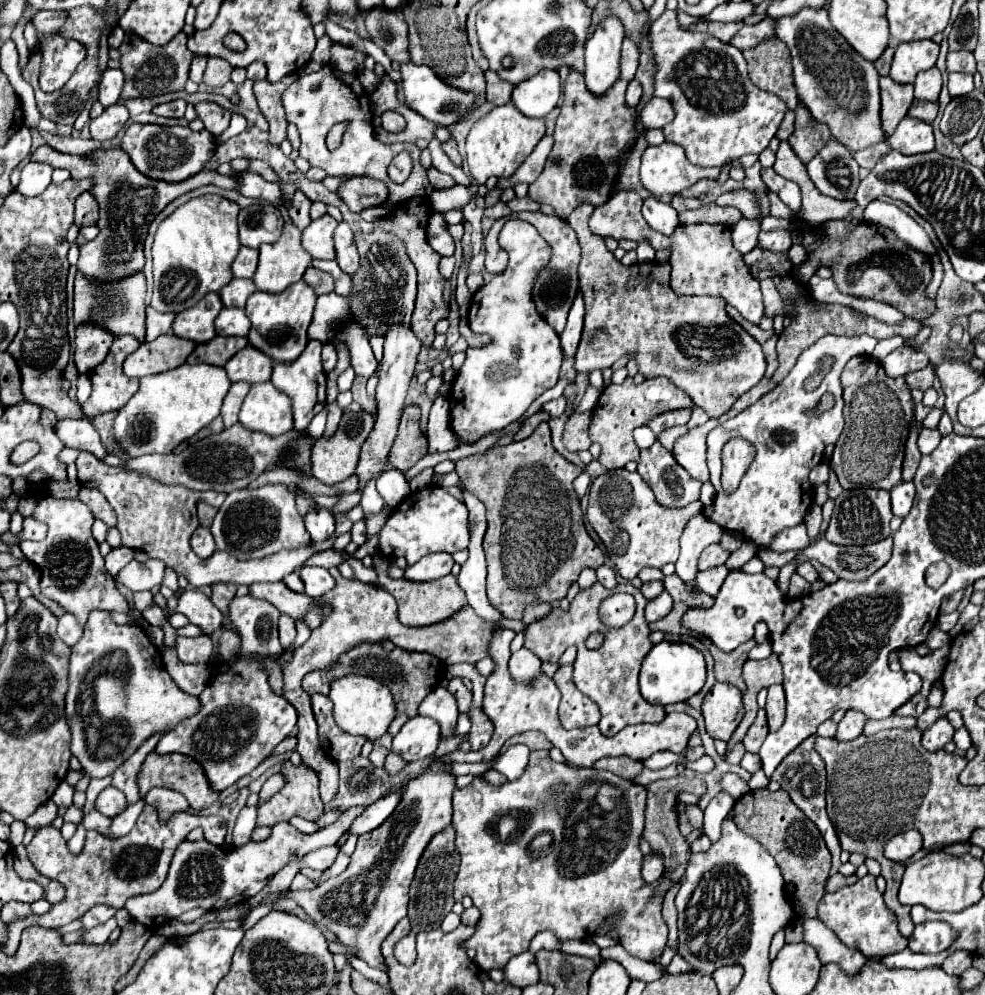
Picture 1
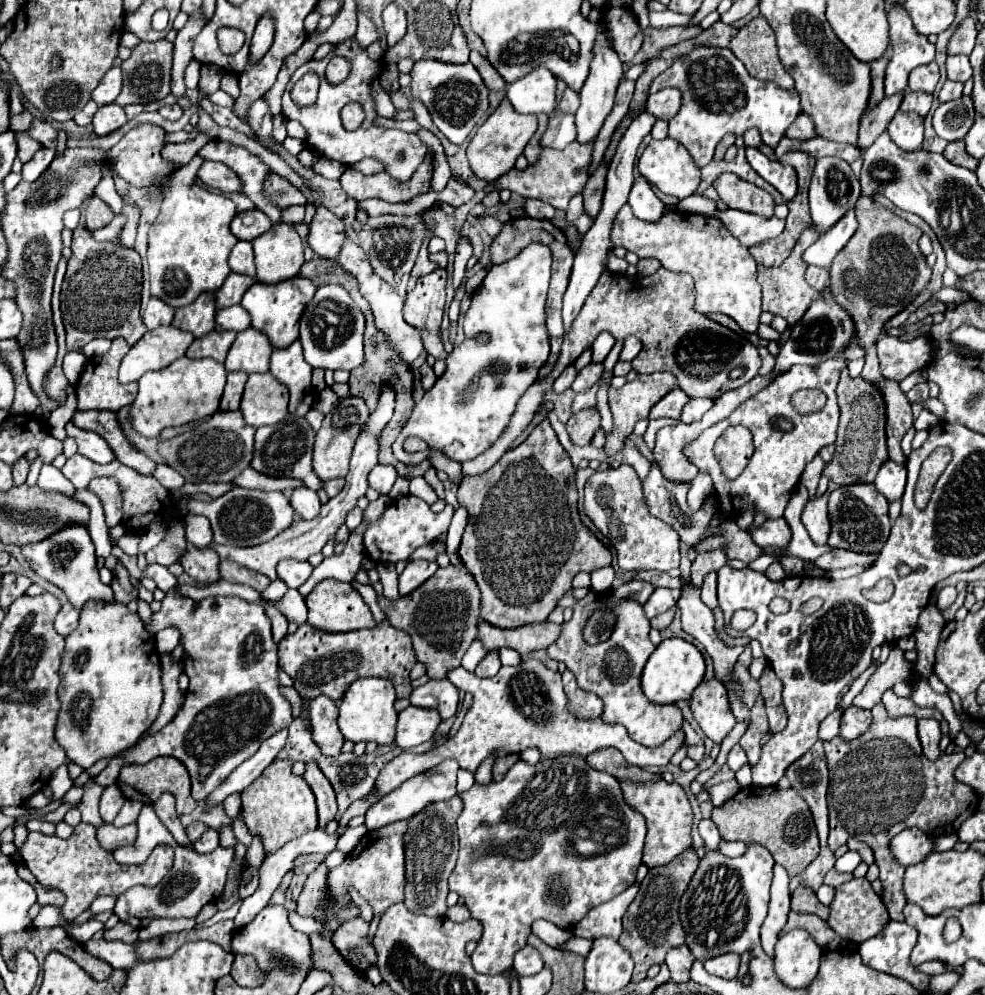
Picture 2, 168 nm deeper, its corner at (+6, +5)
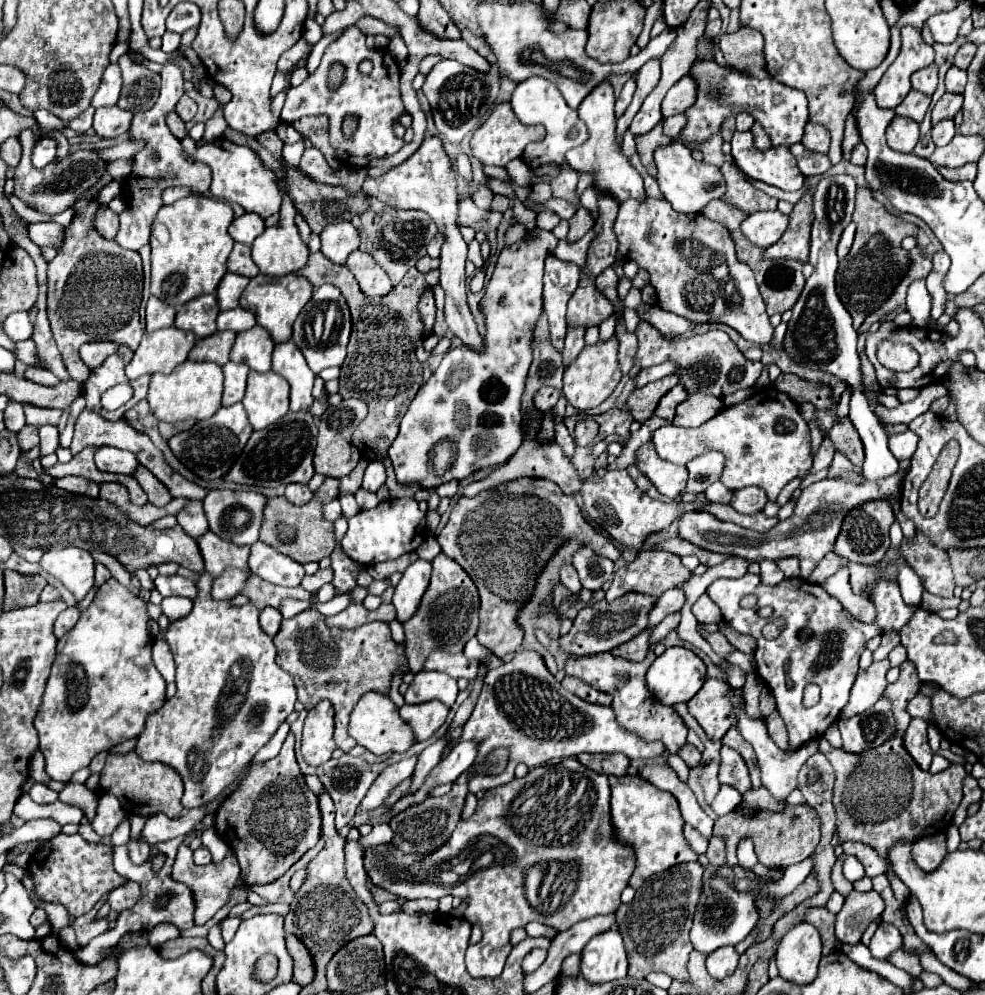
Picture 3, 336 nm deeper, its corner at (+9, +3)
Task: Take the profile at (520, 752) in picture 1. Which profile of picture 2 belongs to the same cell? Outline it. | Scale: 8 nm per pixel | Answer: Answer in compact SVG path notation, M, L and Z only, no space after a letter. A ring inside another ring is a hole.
M460 769L457 774L457 791L459 793L469 790L475 783L474 773Z

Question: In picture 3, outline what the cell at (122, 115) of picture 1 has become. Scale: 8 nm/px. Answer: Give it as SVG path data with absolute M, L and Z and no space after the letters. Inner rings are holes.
M116 105L100 107L96 109L94 115L94 131L98 133L98 137L106 137L106 139L118 137L130 129L130 121L132 121L130 111L124 111Z

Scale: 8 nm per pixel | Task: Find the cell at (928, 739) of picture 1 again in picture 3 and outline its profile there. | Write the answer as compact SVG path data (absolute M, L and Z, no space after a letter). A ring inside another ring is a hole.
M912 719L904 733L904 749L912 755L912 759L918 763L922 771L928 771L934 755L928 745L926 729L928 729L928 723L924 719Z

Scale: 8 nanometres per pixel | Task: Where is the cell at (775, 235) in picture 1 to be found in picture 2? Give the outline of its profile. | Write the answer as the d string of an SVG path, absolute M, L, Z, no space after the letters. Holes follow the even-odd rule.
M723 173L713 183L713 187L729 209L755 213L755 215L765 217L765 219L769 219L773 215L773 207L775 207L773 197L767 191L759 189L753 183L739 179L733 173Z

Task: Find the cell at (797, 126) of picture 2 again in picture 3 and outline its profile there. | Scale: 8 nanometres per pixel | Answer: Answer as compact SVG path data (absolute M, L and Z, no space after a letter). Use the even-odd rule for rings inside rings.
M808 123L808 125L806 125L806 135L804 135L802 143L804 143L810 151L828 153L830 133L828 133L828 129L826 129L824 125L820 125L820 123Z

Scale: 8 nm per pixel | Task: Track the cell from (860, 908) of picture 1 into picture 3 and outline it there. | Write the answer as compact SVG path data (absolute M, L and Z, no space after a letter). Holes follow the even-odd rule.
M852 891L846 901L842 911L836 915L836 937L842 943L856 945L860 943L862 933L868 929L868 925L878 919L884 911L884 899L876 893L858 893Z

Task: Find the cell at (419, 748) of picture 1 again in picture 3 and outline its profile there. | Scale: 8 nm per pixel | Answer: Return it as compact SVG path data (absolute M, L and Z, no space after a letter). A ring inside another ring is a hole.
M426 701L420 705L404 705L400 709L400 717L414 729L416 741L424 741L432 737L446 721L448 707L440 701Z

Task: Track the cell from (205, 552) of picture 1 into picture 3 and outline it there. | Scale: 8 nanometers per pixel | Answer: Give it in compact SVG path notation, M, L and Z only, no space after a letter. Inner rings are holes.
M190 499L186 507L182 507L182 511L176 515L176 519L178 519L178 525L194 539L198 539L208 531L208 521L202 509L202 501Z

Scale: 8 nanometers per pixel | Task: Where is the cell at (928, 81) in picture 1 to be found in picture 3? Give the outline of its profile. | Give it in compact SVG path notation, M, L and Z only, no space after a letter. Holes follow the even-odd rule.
M932 63L912 75L912 89L920 91L928 97L936 91L936 85L938 85L938 65L936 63Z

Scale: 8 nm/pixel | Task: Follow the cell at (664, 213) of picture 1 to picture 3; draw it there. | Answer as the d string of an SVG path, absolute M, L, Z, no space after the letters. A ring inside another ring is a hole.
M602 83L602 87L596 87L584 101L582 107L578 109L580 119L586 123L590 139L582 147L574 147L566 153L566 163L570 169L574 169L578 175L590 173L594 177L592 187L602 193L610 195L616 201L626 201L630 197L644 199L644 185L640 173L630 165L628 157L622 153L620 143L616 141L616 115L614 115L614 91L610 83Z

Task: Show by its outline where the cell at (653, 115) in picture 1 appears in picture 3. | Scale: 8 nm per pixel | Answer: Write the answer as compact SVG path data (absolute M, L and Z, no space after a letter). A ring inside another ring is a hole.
M684 75L668 93L666 99L662 101L662 115L672 117L678 113L684 113L688 107L694 105L698 93L698 85L692 75Z

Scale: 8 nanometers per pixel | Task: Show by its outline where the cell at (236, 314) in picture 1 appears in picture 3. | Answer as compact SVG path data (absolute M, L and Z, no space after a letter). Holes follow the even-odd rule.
M236 307L236 309L230 309L230 311L222 311L218 315L218 331L224 331L224 329L230 329L230 331L244 331L244 329L250 329L256 325L256 319L250 311L242 309L242 307Z

